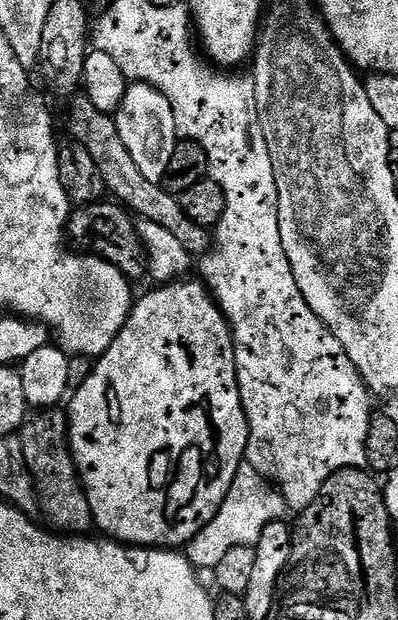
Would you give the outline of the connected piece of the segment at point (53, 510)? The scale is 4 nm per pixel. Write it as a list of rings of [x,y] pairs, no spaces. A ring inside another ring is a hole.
[[[63,409],[32,410],[17,434],[21,450],[25,452],[25,465],[29,465],[29,473],[33,477],[39,515],[47,518],[46,526],[52,532],[67,537],[86,536],[90,532],[87,530],[95,527],[95,518],[71,455],[68,412]]]

